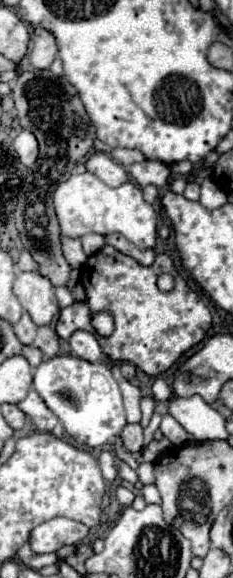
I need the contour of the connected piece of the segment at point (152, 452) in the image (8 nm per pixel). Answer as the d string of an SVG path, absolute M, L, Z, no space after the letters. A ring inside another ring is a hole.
M163 438L163 440L159 440L159 442L151 442L141 454L139 454L139 458L137 458L137 462L141 464L141 462L155 462L155 460L159 460L163 454L165 454L165 450L171 446L171 442L167 440L167 438Z

